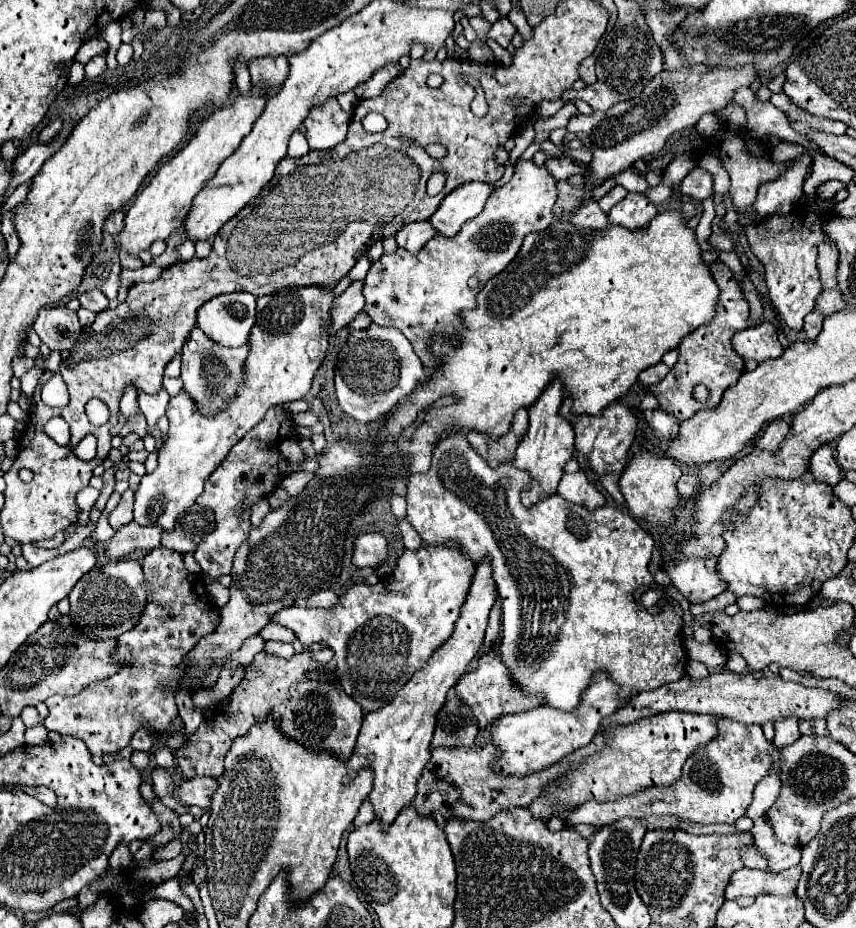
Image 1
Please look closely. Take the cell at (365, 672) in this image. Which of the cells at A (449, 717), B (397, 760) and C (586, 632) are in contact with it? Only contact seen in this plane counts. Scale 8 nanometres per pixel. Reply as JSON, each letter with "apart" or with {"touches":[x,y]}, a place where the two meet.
{"A":"apart","B":{"touches":[435,648]},"C":{"touches":[457,543]}}

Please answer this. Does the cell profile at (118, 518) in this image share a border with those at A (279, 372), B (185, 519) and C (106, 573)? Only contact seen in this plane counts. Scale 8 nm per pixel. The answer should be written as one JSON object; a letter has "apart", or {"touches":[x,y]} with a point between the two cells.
{"A":{"touches":[132,506]},"B":"apart","C":"apart"}

